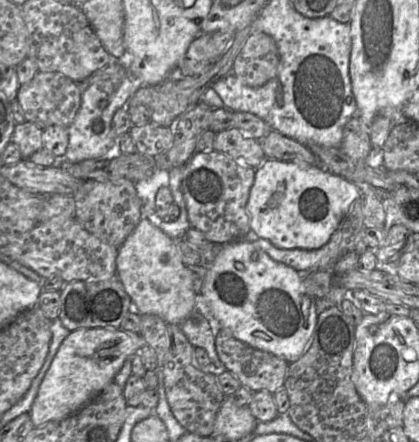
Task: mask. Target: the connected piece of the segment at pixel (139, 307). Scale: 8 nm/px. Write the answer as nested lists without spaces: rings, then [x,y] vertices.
[[[141,218],[134,231],[119,247],[116,269],[116,275],[139,315],[153,314],[167,324],[181,325],[196,310],[191,272],[182,261],[177,241],[167,236],[149,218]]]

